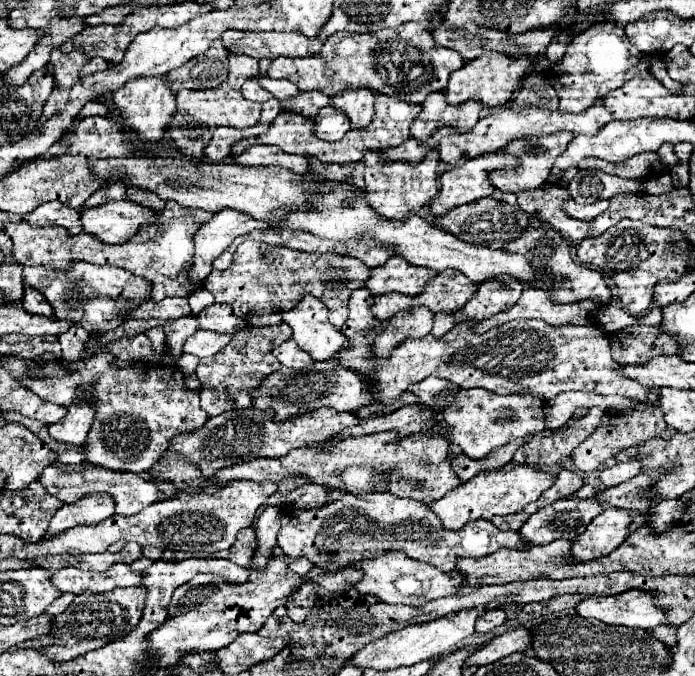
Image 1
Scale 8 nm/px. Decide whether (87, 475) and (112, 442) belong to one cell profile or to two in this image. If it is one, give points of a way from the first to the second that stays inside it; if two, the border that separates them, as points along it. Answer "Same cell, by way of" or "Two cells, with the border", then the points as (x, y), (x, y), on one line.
Two cells, with the border (86, 464), (97, 464), (103, 466), (104, 468), (109, 468), (112, 470), (122, 472), (133, 472), (142, 475), (143, 477), (146, 477)

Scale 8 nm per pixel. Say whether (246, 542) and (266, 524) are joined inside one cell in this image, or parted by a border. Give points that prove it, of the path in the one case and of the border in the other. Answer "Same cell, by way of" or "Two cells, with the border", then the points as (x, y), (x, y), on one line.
Two cells, with the border (251, 569), (258, 545), (258, 535), (256, 534), (255, 527), (253, 526)

